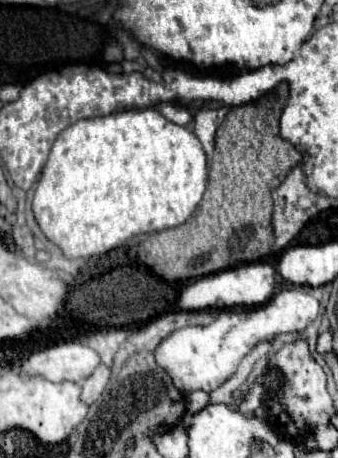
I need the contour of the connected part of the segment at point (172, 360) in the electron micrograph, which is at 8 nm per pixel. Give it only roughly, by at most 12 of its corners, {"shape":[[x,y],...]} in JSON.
{"shape":[[293,286],[223,310],[155,350],[189,396],[229,380],[259,342],[303,332],[319,302]]}

